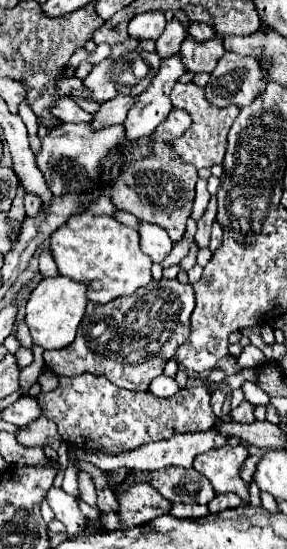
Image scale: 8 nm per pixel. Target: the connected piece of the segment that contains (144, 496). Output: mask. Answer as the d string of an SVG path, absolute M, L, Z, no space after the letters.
M146 483L132 485L116 499L120 503L118 515L122 521L122 529L144 525L144 523L168 513L172 507L170 501L160 497L160 493Z

